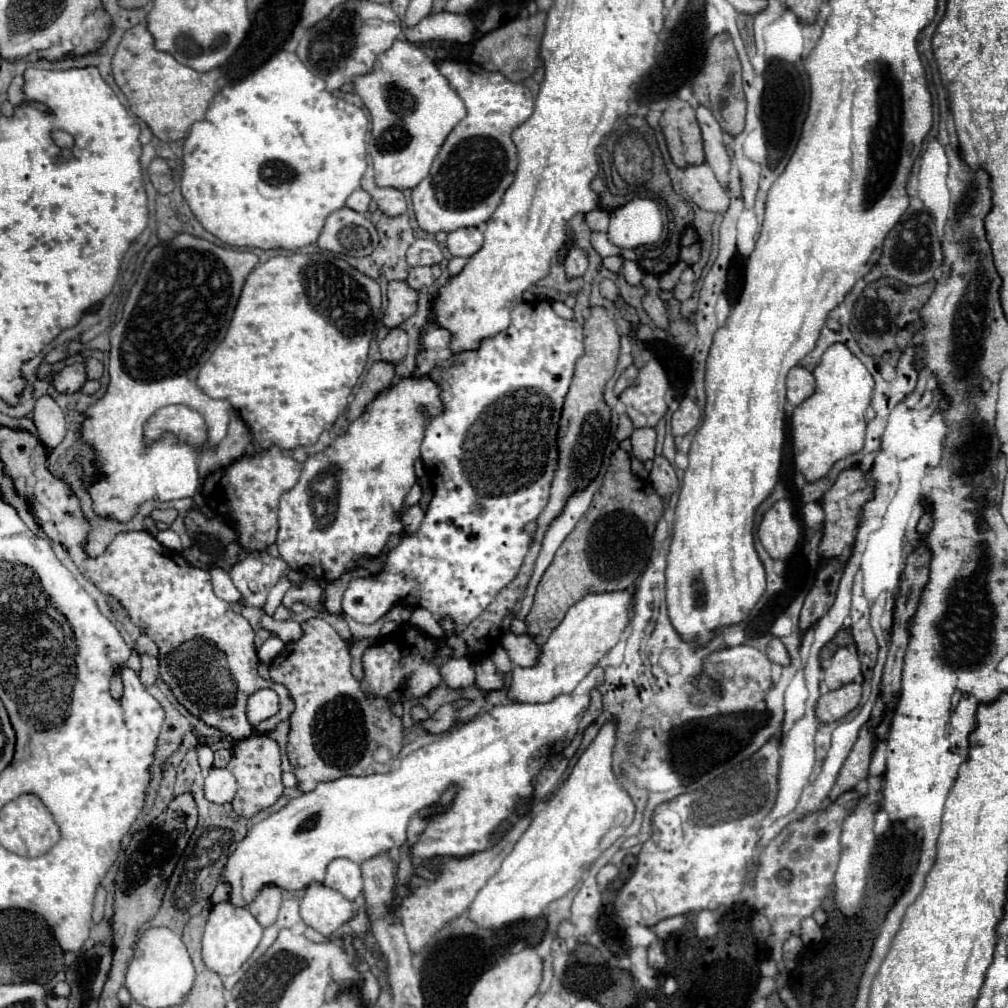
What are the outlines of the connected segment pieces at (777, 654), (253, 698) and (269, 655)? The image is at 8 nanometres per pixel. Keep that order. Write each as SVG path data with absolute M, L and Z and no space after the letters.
M776 637L768 643L766 657L770 657L770 661L772 661L772 663L778 663L778 665L786 665L786 663L788 663L788 653L786 653L782 641L776 639Z
M260 689L248 697L248 721L260 723L278 713L278 695L272 689Z
M272 635L262 647L260 647L260 651L258 651L258 657L260 657L260 661L262 663L270 663L280 651L284 649L284 643L276 637L276 635Z

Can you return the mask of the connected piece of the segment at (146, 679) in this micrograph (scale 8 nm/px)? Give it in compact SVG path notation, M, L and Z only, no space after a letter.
M140 655L140 663L142 663L142 671L140 671L140 679L144 687L150 687L156 683L158 679L158 659L156 657L148 657L148 655Z

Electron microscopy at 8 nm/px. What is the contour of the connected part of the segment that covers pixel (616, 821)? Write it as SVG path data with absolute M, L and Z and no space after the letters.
M610 721L600 729L600 733L592 741L592 745L580 755L578 763L574 765L574 769L572 769L570 777L564 781L564 785L534 815L526 833L518 839L512 853L502 861L502 867L498 869L498 873L480 889L478 897L472 901L472 905L468 909L470 921L474 921L478 927L500 929L510 923L538 919L546 905L564 897L568 891L572 891L584 879L588 867L600 857L602 851L606 851L618 837L622 837L626 827L632 823L634 803L612 773L614 735L616 735L616 721Z

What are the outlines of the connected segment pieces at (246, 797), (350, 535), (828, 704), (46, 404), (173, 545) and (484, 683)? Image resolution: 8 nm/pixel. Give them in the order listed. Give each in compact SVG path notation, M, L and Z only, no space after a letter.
M252 733L248 739L240 741L234 747L234 757L230 759L226 769L236 777L238 791L236 791L236 797L232 801L232 807L242 817L252 817L258 811L274 805L276 799L284 791L284 785L282 785L282 779L280 779L282 769L280 769L280 749L278 749L278 743L268 739L262 733Z
M406 377L398 385L380 393L366 407L366 411L350 423L348 431L340 435L330 447L316 455L310 455L304 461L300 481L296 483L296 487L292 487L280 497L278 509L280 527L276 545L280 557L292 569L298 569L302 575L308 575L318 581L334 581L346 569L356 567L358 557L378 555L392 533L402 533L402 523L396 513L400 511L406 493L416 483L414 461L420 459L420 443L424 437L424 427L428 425L428 419L418 411L420 405L428 409L430 417L438 415L442 411L440 389L428 377Z
M856 681L842 685L840 689L834 689L834 691L826 691L824 695L820 695L816 703L816 717L822 723L838 721L858 707L860 695L862 695L862 687Z
M42 395L34 407L34 425L46 447L56 447L64 435L64 413L50 395Z
M170 529L160 531L160 533L156 535L156 539L158 539L164 547L168 547L168 549L172 549L172 551L182 553L182 543L180 543L180 537L178 537L174 531L170 531Z
M484 659L476 665L476 685L482 691L492 691L492 689L502 689L504 677L496 671L494 663L490 659Z

